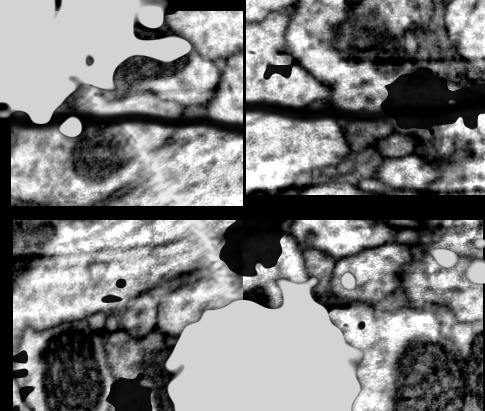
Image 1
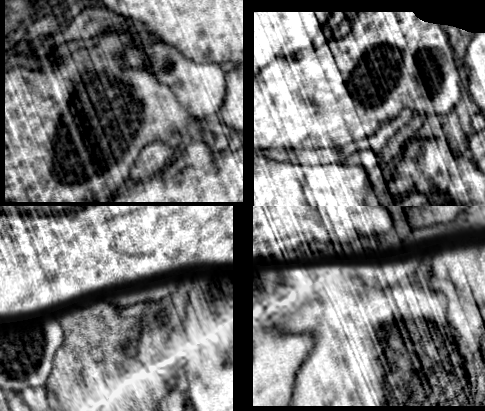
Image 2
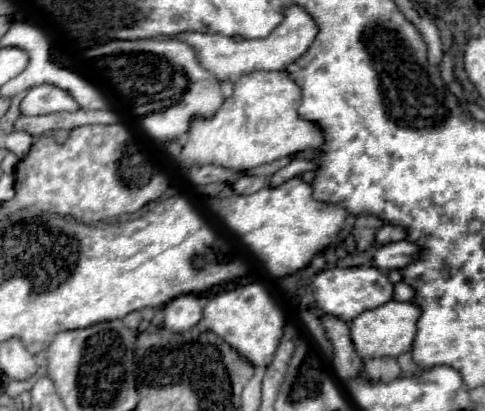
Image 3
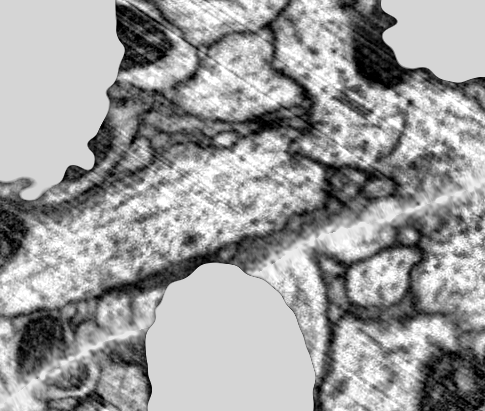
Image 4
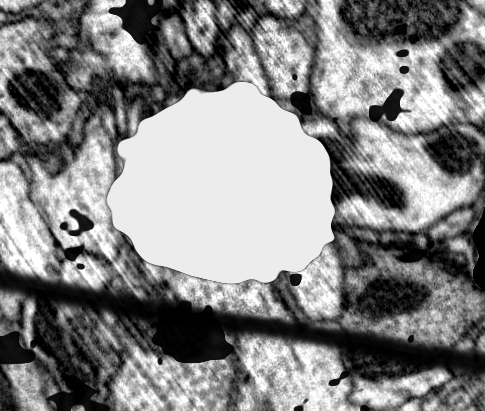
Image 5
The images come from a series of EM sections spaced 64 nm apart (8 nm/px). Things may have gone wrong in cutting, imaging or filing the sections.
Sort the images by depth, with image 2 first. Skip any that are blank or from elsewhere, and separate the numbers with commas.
2, 5, 1, 4, 3

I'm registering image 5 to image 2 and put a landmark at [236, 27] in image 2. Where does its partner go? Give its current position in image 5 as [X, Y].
[21, 240]

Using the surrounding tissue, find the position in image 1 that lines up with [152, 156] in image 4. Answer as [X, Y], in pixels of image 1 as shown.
[164, 138]

